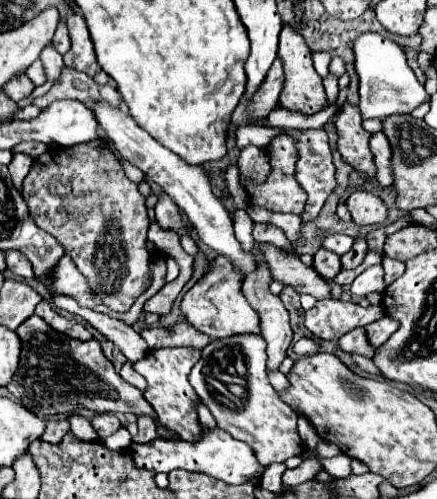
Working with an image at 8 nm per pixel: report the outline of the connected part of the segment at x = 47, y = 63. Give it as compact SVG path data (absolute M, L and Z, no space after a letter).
M46 46L46 48L42 50L42 54L40 54L40 62L42 62L42 66L44 66L47 80L43 85L36 87L28 98L18 102L17 104L19 108L31 104L35 98L46 94L54 82L59 79L64 62L62 62L62 56L54 50L54 46Z

